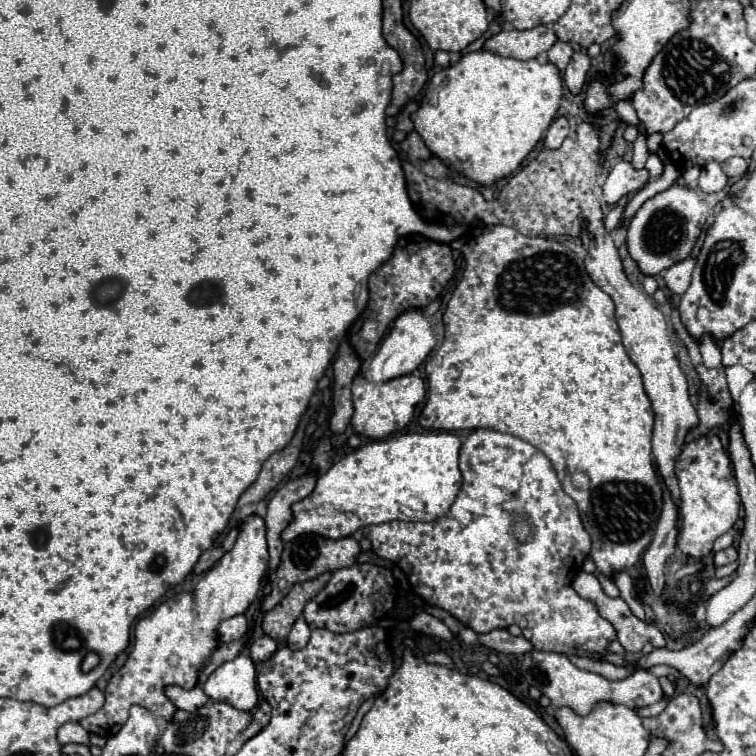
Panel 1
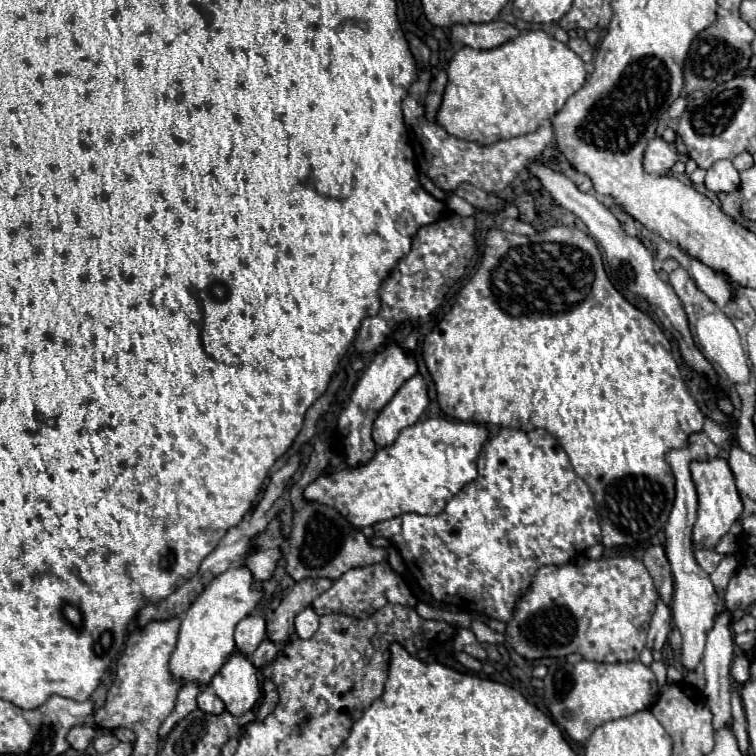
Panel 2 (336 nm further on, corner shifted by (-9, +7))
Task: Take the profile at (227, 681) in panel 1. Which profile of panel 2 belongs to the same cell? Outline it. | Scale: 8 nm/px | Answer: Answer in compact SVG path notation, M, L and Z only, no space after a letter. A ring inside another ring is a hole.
M241 652L229 656L229 660L211 680L211 688L223 700L225 710L233 712L233 716L253 710L261 698L257 668Z

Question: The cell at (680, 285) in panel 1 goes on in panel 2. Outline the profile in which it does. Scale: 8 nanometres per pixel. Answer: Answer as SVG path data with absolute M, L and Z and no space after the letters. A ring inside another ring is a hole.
M735 190L733 194L729 192L727 198L721 202L721 210L731 216L731 218L737 218L741 214L741 192Z

